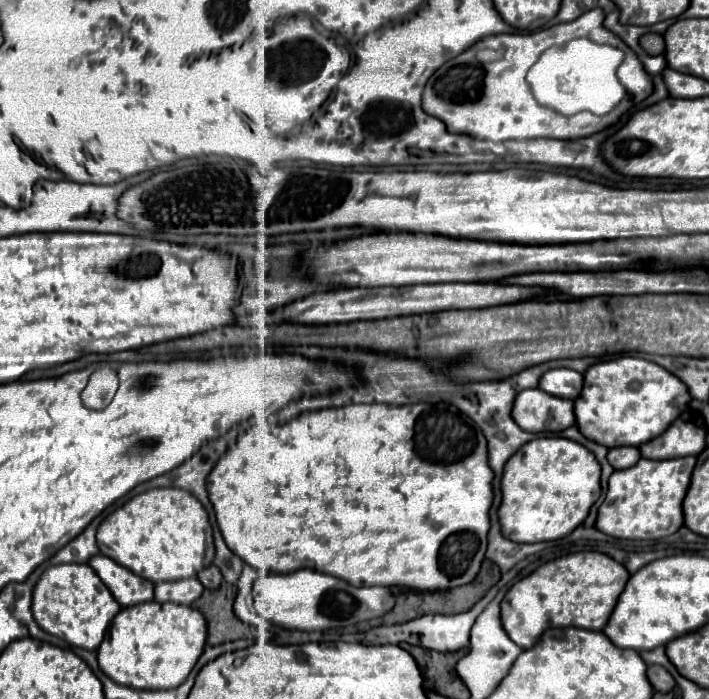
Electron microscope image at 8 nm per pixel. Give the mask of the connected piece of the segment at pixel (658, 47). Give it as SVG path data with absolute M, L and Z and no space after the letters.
M644 34L640 38L640 46L650 54L650 56L658 56L664 52L664 40L660 34Z

